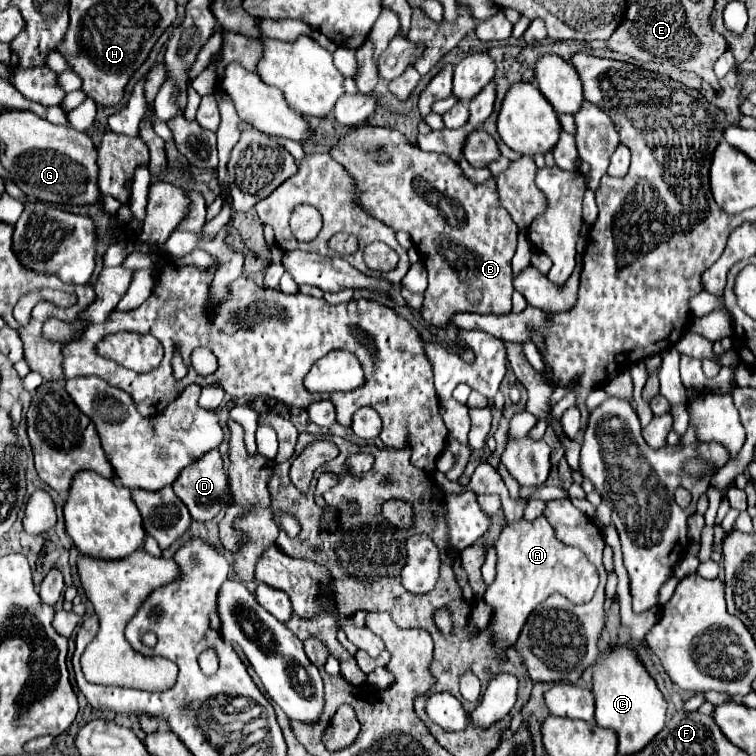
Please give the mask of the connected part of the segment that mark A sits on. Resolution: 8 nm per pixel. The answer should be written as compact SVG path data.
M543 515L535 521L521 519L517 523L505 525L495 543L495 551L497 577L493 585L487 587L483 599L495 609L493 623L489 625L489 629L495 633L499 649L515 645L517 635L525 625L529 613L549 595L559 591L573 603L587 603L597 589L599 575L593 563L581 549L557 541L553 527Z

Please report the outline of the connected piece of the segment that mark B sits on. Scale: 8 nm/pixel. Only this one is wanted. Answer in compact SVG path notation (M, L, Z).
M357 127L331 149L331 157L343 165L353 179L359 197L357 205L363 207L363 211L393 231L407 231L411 235L429 273L429 287L419 309L427 323L445 329L455 313L509 313L513 293L511 259L517 247L517 225L513 227L511 215L499 205L495 177L489 177L483 183L473 183L447 155L425 153L409 143L399 131L383 127Z

